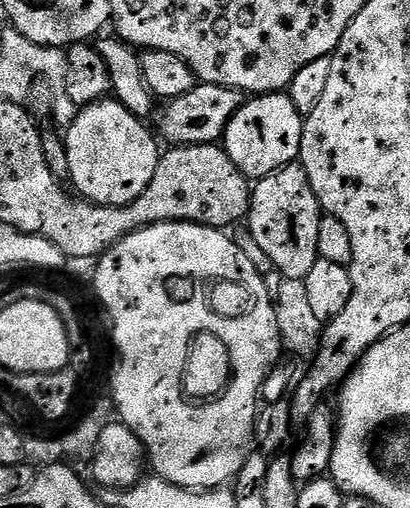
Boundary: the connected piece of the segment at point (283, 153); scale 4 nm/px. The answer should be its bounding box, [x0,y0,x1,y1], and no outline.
[221,92,305,180]

